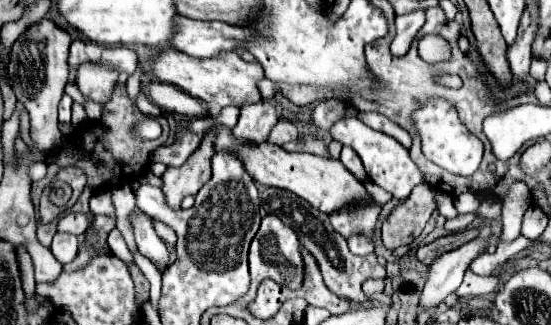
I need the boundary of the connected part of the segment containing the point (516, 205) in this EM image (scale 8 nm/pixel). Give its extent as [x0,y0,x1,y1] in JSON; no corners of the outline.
[501,182,531,240]

